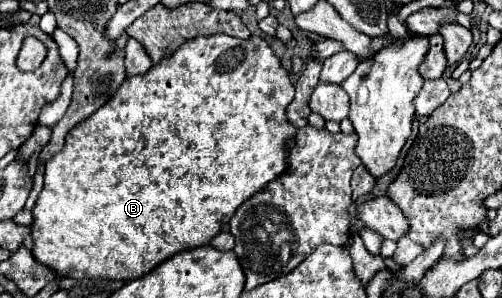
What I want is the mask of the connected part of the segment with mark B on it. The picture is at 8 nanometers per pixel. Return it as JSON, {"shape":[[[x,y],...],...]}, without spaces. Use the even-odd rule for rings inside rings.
{"shape":[[[211,35],[197,37],[183,43],[177,51],[163,57],[147,73],[137,77],[127,77],[117,93],[99,111],[87,117],[79,127],[71,129],[65,139],[65,147],[45,165],[45,187],[33,207],[33,257],[59,271],[67,277],[107,277],[107,279],[137,279],[149,273],[155,265],[169,259],[177,251],[199,247],[209,243],[217,233],[221,233],[227,221],[233,217],[235,209],[251,195],[261,191],[269,181],[285,173],[285,141],[293,135],[291,125],[285,119],[285,107],[293,97],[293,85],[289,81],[287,69],[275,57],[265,39],[251,35],[249,39],[235,39],[231,35]]]}

